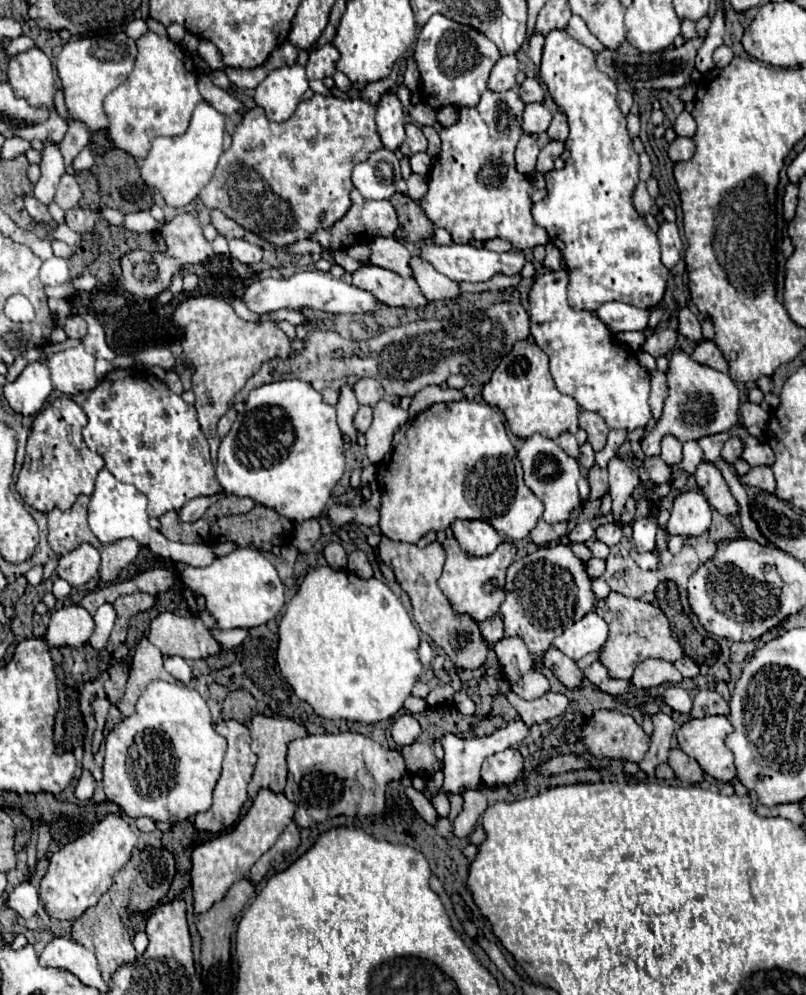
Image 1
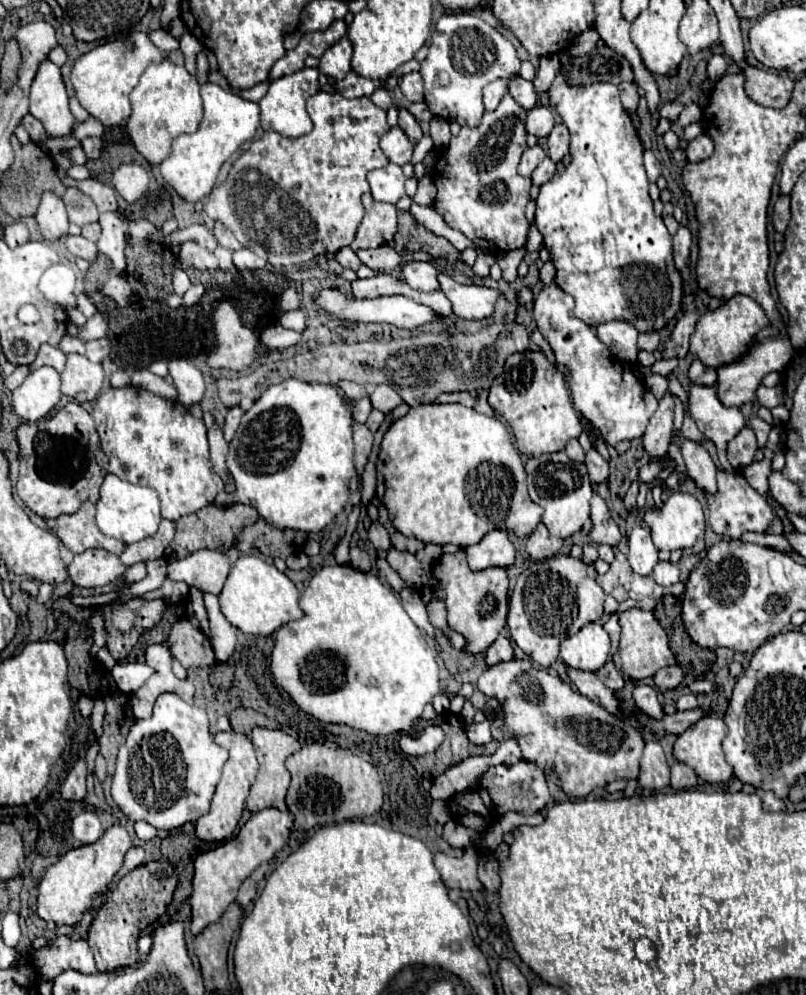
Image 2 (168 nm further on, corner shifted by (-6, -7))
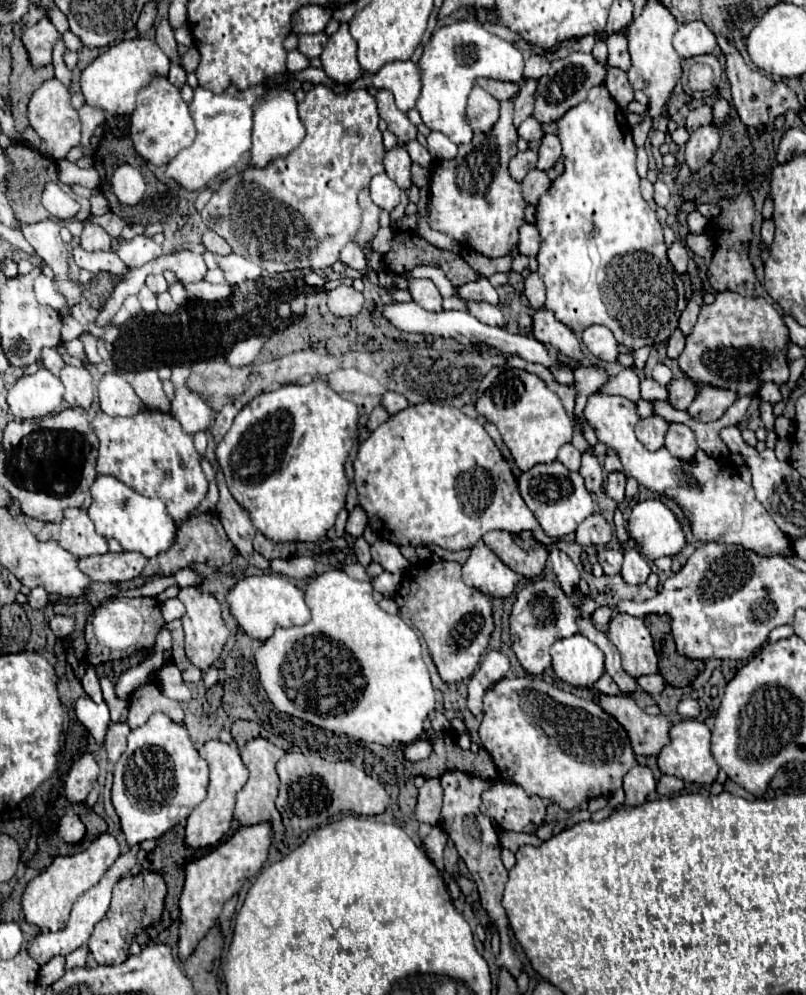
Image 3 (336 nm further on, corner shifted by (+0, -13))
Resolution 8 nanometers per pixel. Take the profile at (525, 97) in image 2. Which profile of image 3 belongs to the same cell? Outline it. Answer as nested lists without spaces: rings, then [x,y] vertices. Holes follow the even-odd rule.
[[[475,79],[475,85],[479,85],[481,89],[485,89],[487,93],[491,93],[495,99],[499,101],[505,101],[513,95],[517,95],[519,91],[519,85],[517,83],[507,83],[507,81],[495,81],[495,79]]]

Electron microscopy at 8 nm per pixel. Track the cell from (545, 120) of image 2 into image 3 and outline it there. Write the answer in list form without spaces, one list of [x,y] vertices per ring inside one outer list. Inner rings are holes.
[[[527,117],[523,123],[521,123],[521,127],[517,129],[517,133],[519,133],[519,137],[523,137],[525,141],[533,141],[533,139],[541,139],[543,137],[543,127],[541,127],[541,123],[539,121],[535,121],[533,117]]]

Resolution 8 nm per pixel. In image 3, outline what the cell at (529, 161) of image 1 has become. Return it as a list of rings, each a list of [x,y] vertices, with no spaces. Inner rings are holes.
[[[531,149],[521,151],[521,153],[517,153],[511,159],[511,163],[509,163],[509,175],[515,181],[523,181],[523,177],[535,167],[535,163],[537,163],[537,153],[533,153]]]

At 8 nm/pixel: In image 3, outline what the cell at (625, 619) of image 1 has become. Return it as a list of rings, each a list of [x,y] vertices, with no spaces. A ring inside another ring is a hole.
[[[619,613],[607,629],[609,641],[619,649],[623,669],[633,679],[657,673],[657,653],[643,619]]]

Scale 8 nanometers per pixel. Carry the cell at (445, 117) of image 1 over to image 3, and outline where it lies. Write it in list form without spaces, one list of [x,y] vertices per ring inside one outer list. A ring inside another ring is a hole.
[[[431,131],[431,135],[427,137],[427,151],[431,153],[431,157],[435,161],[443,161],[443,159],[451,159],[457,153],[457,145],[445,137],[443,133]]]

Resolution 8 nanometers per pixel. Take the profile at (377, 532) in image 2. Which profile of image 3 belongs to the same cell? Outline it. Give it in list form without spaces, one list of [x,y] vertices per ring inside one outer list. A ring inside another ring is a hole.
[[[379,539],[379,541],[373,543],[371,553],[373,553],[373,561],[377,561],[389,573],[403,575],[409,569],[409,561],[401,555],[399,547],[393,545],[393,543],[387,543],[387,541]]]

